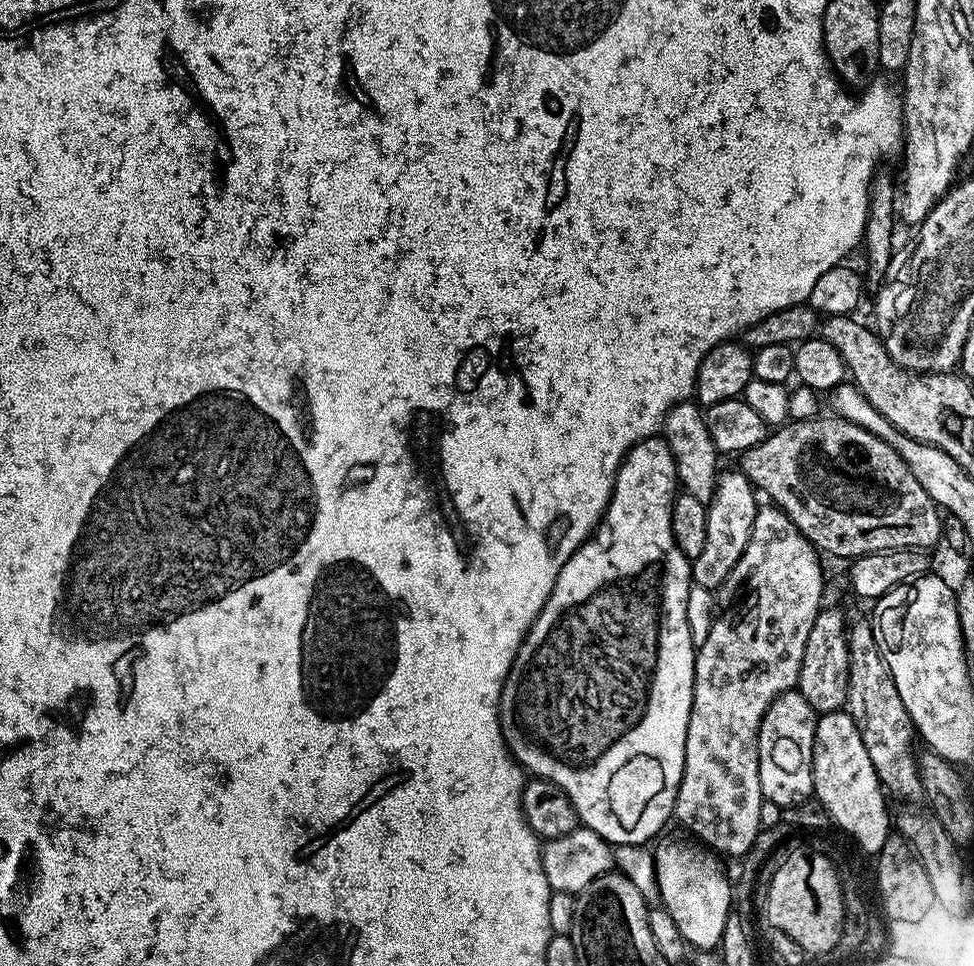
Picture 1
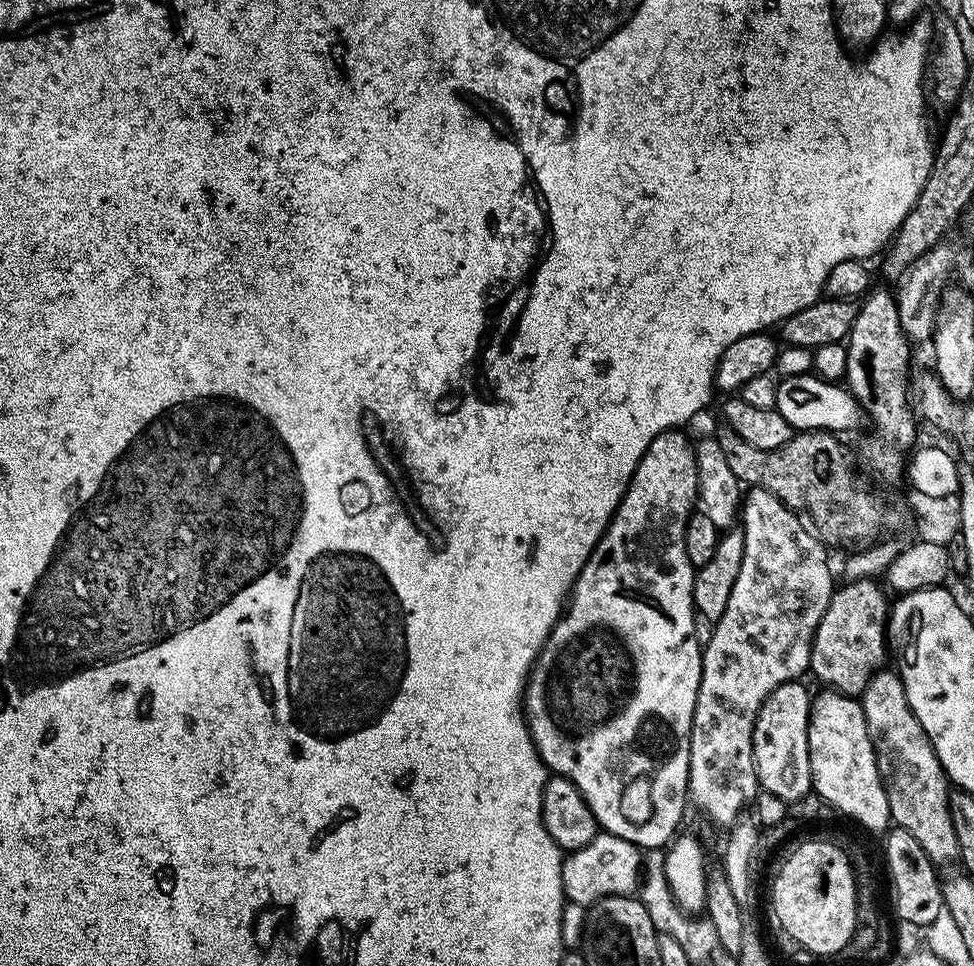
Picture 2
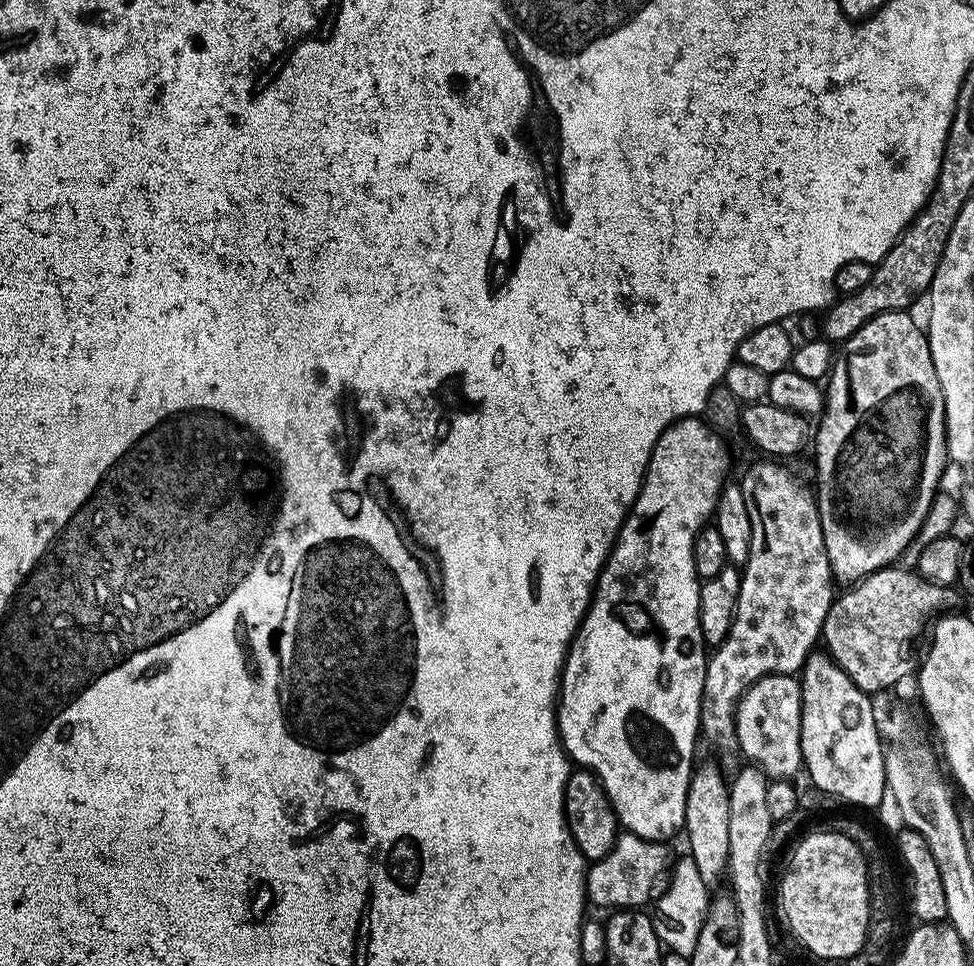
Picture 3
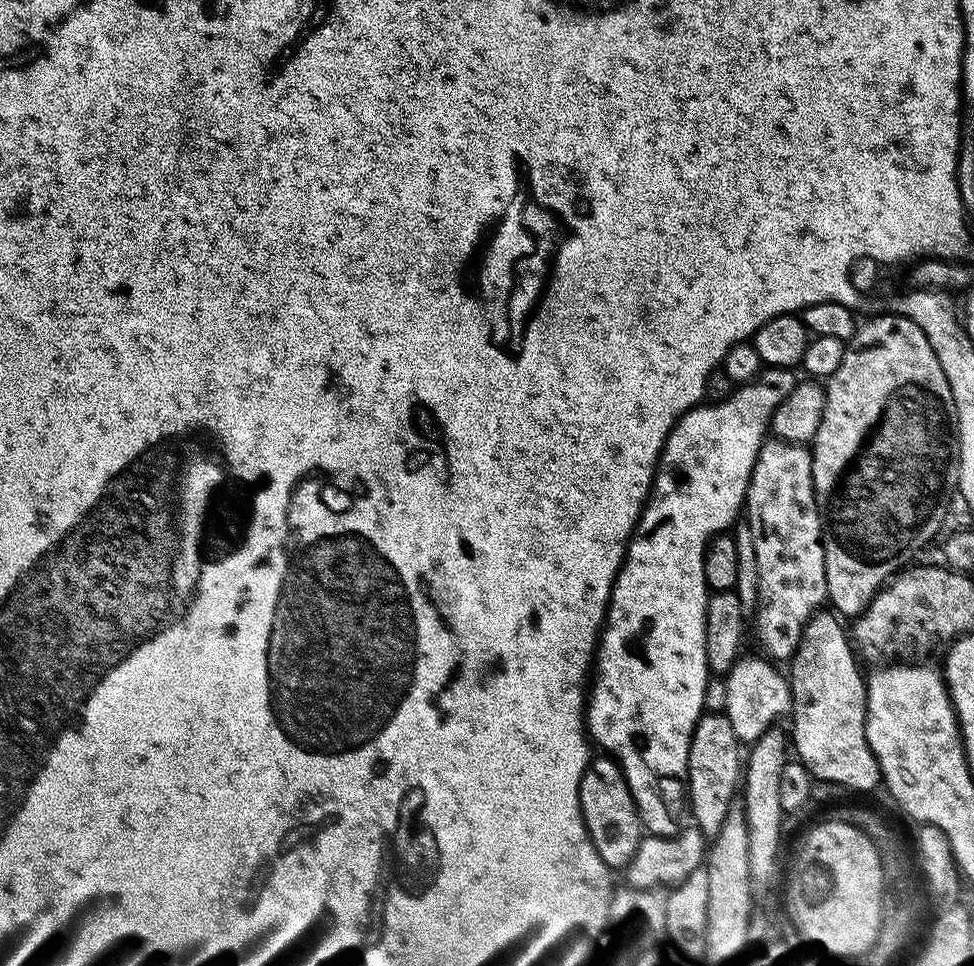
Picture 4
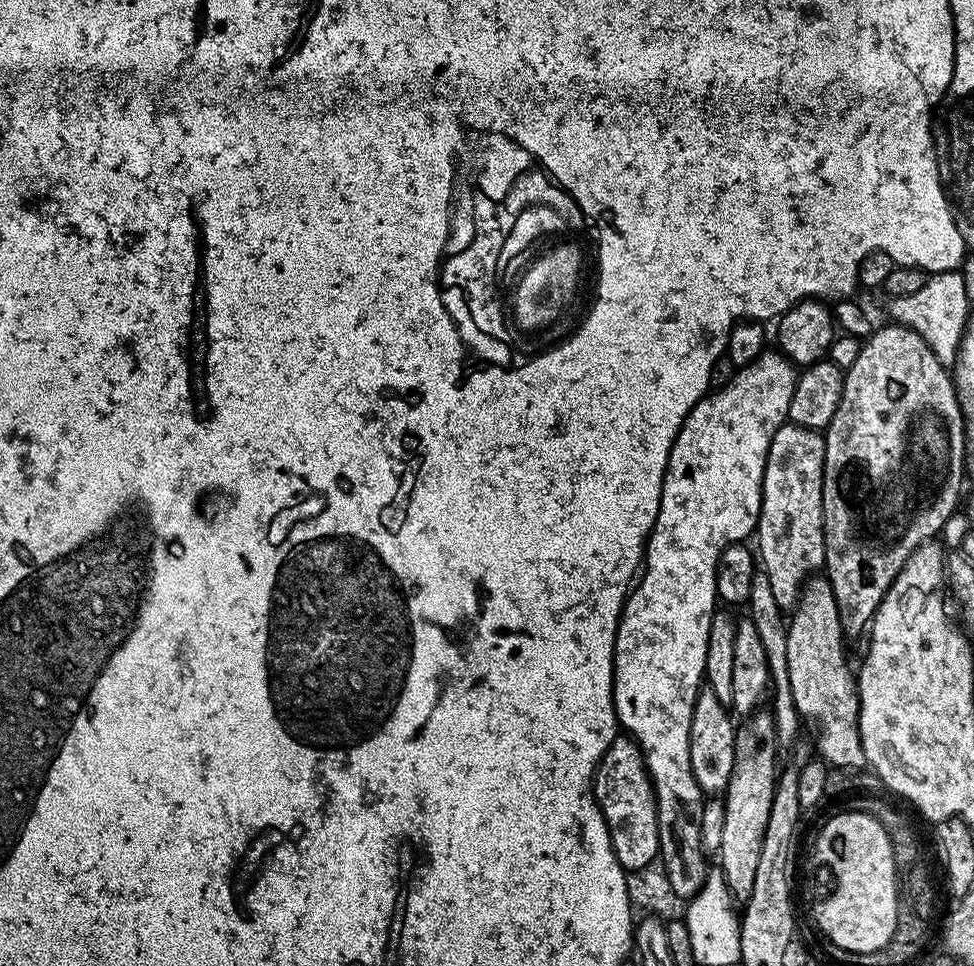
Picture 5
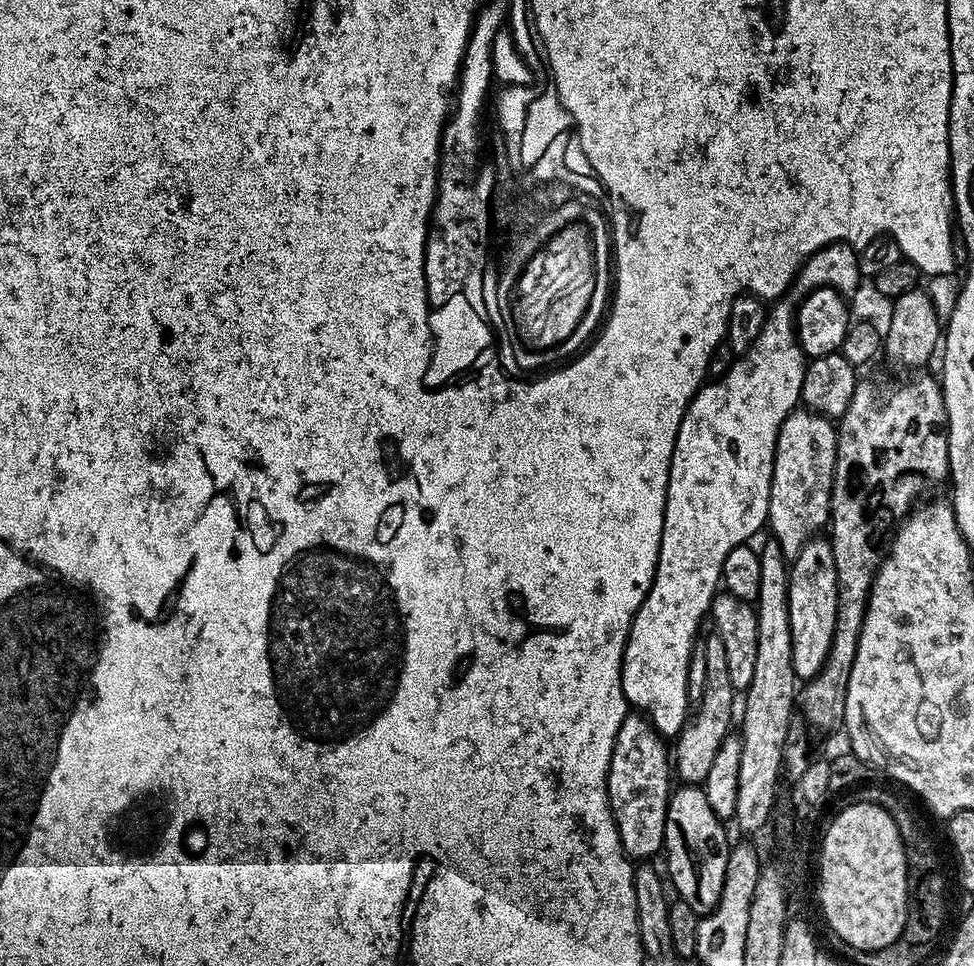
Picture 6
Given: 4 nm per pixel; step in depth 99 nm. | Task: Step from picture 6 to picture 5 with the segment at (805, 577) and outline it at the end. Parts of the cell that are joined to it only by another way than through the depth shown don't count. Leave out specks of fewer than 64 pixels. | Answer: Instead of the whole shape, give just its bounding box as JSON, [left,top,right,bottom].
[786,574,864,768]

